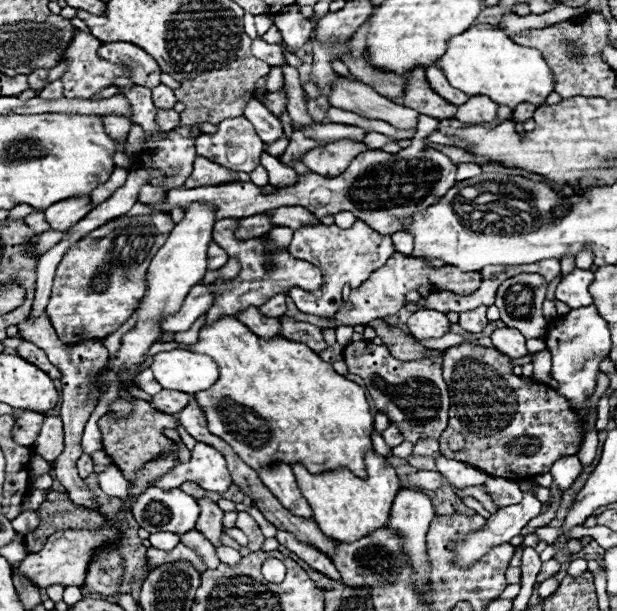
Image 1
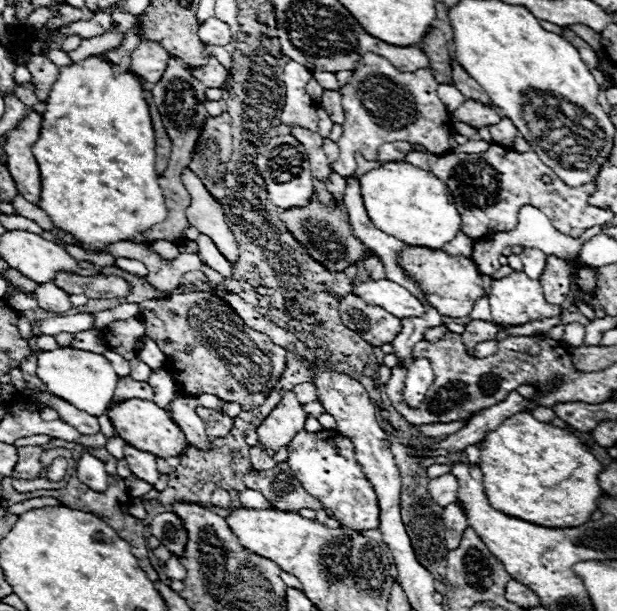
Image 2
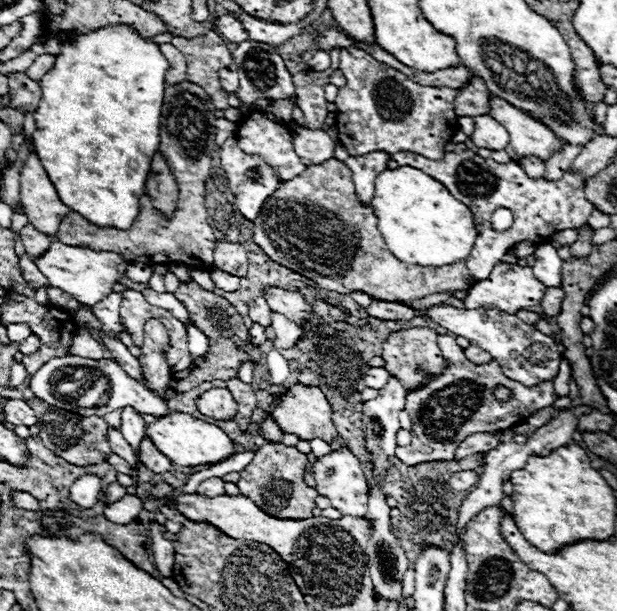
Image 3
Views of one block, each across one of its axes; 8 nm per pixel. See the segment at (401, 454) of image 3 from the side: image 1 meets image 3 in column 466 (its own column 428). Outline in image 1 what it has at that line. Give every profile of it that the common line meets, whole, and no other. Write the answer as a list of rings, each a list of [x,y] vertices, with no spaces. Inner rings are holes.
[[[350,342],[344,348],[344,362],[350,374],[360,376],[366,382],[378,412],[384,412],[390,422],[396,422],[404,440],[418,442],[420,438],[440,438],[448,424],[448,386],[442,380],[442,360],[422,358],[416,362],[402,362],[390,356],[388,346],[376,346],[372,342]]]

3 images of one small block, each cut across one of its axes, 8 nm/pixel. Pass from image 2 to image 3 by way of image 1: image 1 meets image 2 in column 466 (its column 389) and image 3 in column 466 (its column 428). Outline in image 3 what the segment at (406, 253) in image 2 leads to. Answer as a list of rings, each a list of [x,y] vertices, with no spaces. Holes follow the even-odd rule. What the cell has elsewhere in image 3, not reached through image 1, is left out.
[[[330,158],[322,164],[308,166],[302,172],[302,176],[282,182],[278,190],[270,198],[266,198],[266,202],[262,204],[262,210],[258,212],[258,218],[254,220],[252,240],[262,248],[262,252],[270,260],[310,278],[324,290],[334,290],[340,294],[364,292],[370,298],[378,298],[378,300],[408,302],[410,298],[424,298],[436,292],[466,290],[474,284],[474,278],[466,270],[464,260],[454,262],[450,266],[440,266],[440,268],[410,266],[406,262],[400,262],[398,258],[390,254],[390,250],[386,250],[386,242],[376,226],[378,226],[378,220],[372,212],[372,206],[366,206],[358,200],[350,168],[344,162]]]

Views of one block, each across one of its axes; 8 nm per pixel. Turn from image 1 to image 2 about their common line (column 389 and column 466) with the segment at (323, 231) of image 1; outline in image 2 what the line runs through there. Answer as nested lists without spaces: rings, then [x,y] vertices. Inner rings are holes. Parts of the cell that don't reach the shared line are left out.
[[[458,232],[456,238],[452,242],[448,242],[446,246],[442,246],[440,250],[444,250],[446,254],[452,254],[452,256],[464,256],[464,258],[472,260],[472,248],[474,248],[474,240],[468,238],[466,234]]]

